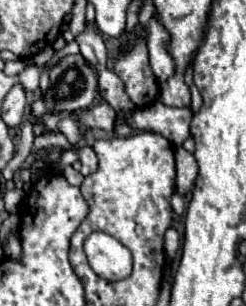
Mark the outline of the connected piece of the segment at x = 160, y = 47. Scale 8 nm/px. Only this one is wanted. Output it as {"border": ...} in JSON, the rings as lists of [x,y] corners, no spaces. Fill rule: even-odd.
{"border":[[[155,19],[149,21],[149,31],[147,31],[147,47],[149,47],[149,61],[151,61],[151,71],[157,79],[157,83],[165,81],[171,77],[171,55],[167,55],[167,31],[155,23]]]}

